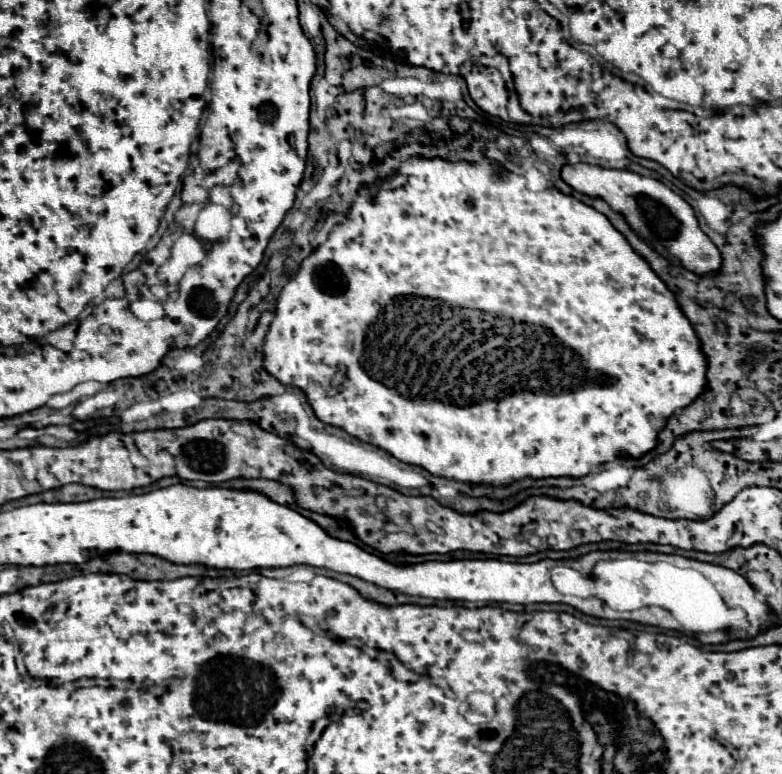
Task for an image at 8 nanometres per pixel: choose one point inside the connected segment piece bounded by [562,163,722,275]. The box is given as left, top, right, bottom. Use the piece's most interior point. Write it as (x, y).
(664, 220)

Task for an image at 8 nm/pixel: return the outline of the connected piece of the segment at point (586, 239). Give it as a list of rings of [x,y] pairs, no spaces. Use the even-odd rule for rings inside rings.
[[[416,155],[416,157],[410,157],[410,159],[400,167],[400,171],[396,171],[390,179],[386,177],[386,179],[378,179],[378,181],[374,181],[374,183],[362,185],[362,187],[358,189],[356,201],[352,203],[350,211],[346,213],[346,221],[340,223],[340,225],[336,225],[336,227],[330,231],[330,237],[328,237],[322,245],[318,245],[318,247],[300,263],[298,273],[284,285],[284,289],[282,289],[278,301],[276,301],[276,311],[274,311],[272,321],[270,321],[270,329],[268,329],[268,333],[266,333],[264,349],[262,349],[262,351],[264,351],[264,369],[266,369],[270,375],[274,375],[280,383],[298,387],[298,389],[306,395],[310,407],[314,409],[314,415],[316,415],[322,423],[340,427],[340,429],[344,429],[346,433],[350,433],[352,437],[358,437],[358,439],[364,441],[364,443],[370,443],[370,445],[376,445],[376,447],[388,451],[388,453],[390,453],[392,457],[396,457],[398,461],[404,461],[404,463],[408,463],[408,465],[422,467],[422,469],[426,469],[428,473],[432,473],[432,475],[436,475],[436,477],[446,477],[446,479],[454,479],[454,481],[470,483],[470,485],[492,485],[492,487],[504,487],[504,485],[510,485],[510,483],[514,483],[514,481],[522,481],[522,479],[526,479],[526,477],[532,477],[532,479],[546,479],[546,477],[584,477],[584,475],[590,473],[590,469],[592,469],[594,465],[600,465],[600,463],[606,463],[606,461],[614,461],[614,459],[618,459],[618,457],[622,457],[622,459],[640,459],[642,455],[646,455],[648,451],[652,451],[652,449],[658,445],[658,433],[664,429],[664,423],[668,421],[668,417],[672,417],[676,411],[688,407],[690,403],[694,403],[694,401],[706,391],[706,385],[708,385],[708,379],[706,379],[706,367],[708,367],[708,365],[706,365],[706,355],[704,355],[704,351],[700,351],[700,339],[698,339],[698,335],[696,335],[692,323],[688,321],[688,317],[682,313],[682,309],[680,309],[680,305],[678,305],[678,301],[676,301],[676,295],[674,295],[674,293],[666,287],[666,283],[654,273],[654,269],[648,265],[648,261],[632,249],[632,245],[630,245],[630,243],[626,241],[626,237],[608,221],[608,217],[602,215],[602,213],[598,213],[594,207],[584,205],[582,201],[574,199],[572,195],[564,195],[564,193],[562,193],[560,189],[556,189],[556,187],[550,187],[550,189],[540,191],[540,193],[532,193],[532,191],[526,189],[526,177],[506,171],[502,165],[498,165],[496,161],[490,161],[490,159],[486,159],[486,157],[480,159],[478,163],[468,163],[468,161],[448,161],[448,159],[440,159],[440,157],[428,159],[428,157]],[[448,303],[452,303],[452,307],[476,307],[476,309],[480,309],[480,311],[492,311],[492,315],[504,315],[504,317],[516,321],[516,323],[512,323],[512,321],[508,321],[508,319],[502,319],[500,375],[488,375],[488,377],[490,377],[490,387],[488,387],[488,377],[486,377],[486,379],[484,379],[484,377],[478,377],[478,375],[468,377],[468,381],[472,383],[470,395],[472,395],[474,391],[476,391],[476,393],[480,391],[480,393],[482,393],[482,399],[488,399],[488,395],[490,395],[490,399],[495,399],[495,401],[482,401],[482,403],[474,403],[474,405],[462,407],[459,405],[444,405],[442,401],[428,399],[428,395],[432,395],[432,391],[436,391],[436,387],[440,387],[440,391],[448,391],[448,395],[452,395],[452,391],[456,391],[456,387],[460,387],[458,381],[452,381],[454,377],[446,377],[446,379],[444,379],[444,375],[446,375],[446,345],[442,345],[442,319],[440,319],[440,315],[442,315],[442,313],[448,313],[448,307],[450,307]],[[360,365],[364,367],[364,371],[366,371],[368,375],[378,375],[380,369],[384,369],[384,365],[388,365],[388,373],[404,377],[404,391],[406,391],[406,383],[418,381],[418,375],[410,375],[410,373],[420,373],[420,369],[422,369],[422,373],[424,373],[424,371],[438,371],[438,373],[442,373],[442,375],[440,375],[440,377],[426,377],[426,379],[422,377],[422,385],[408,385],[408,387],[410,387],[410,393],[418,393],[422,399],[404,399],[398,391],[392,391],[390,387],[384,387],[384,383],[376,383],[372,377],[368,377],[368,375],[362,371]]]

